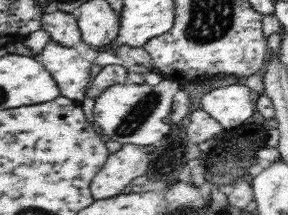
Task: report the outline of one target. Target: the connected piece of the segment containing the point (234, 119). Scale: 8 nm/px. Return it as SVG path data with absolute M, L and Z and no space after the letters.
M235 83L215 88L200 98L201 108L222 128L230 131L254 114L254 102L248 87Z

